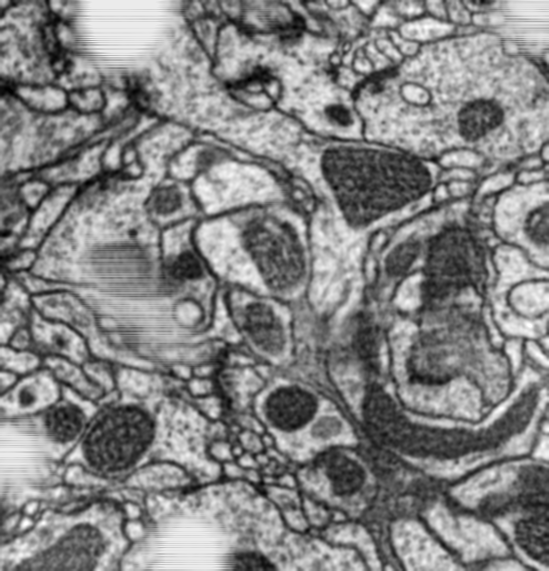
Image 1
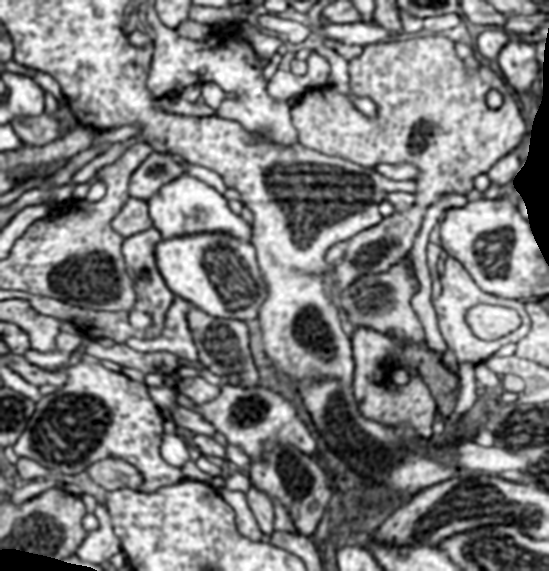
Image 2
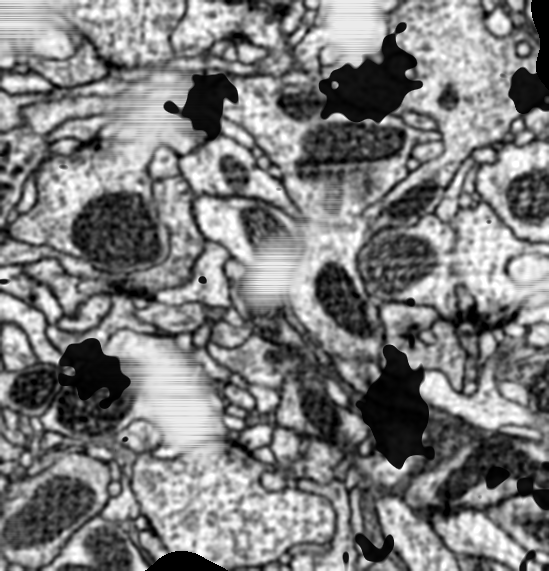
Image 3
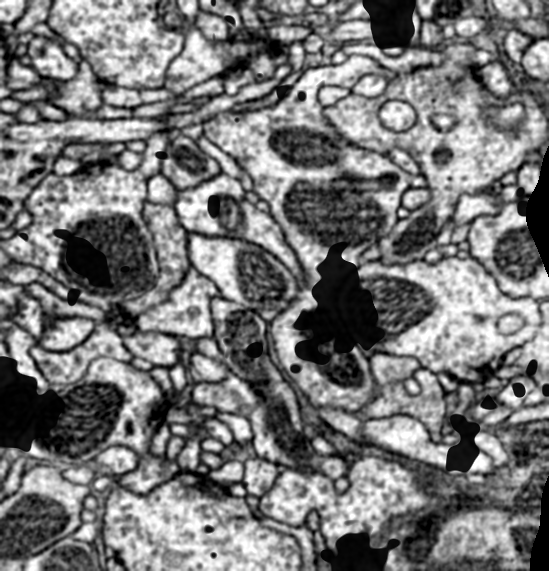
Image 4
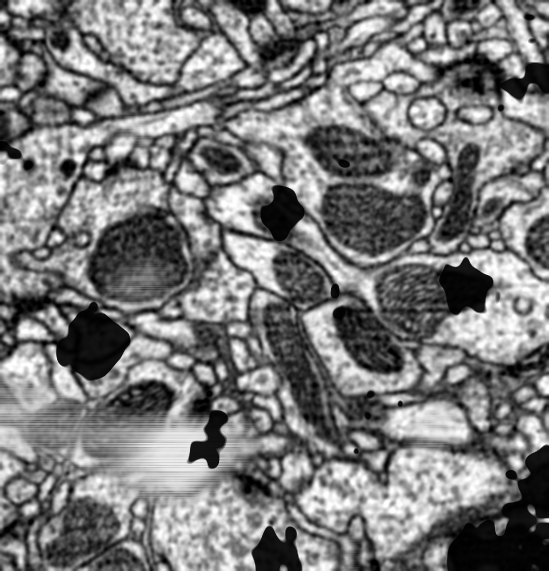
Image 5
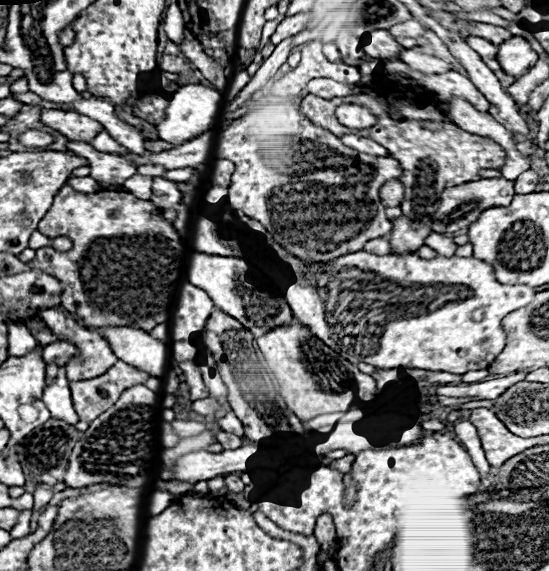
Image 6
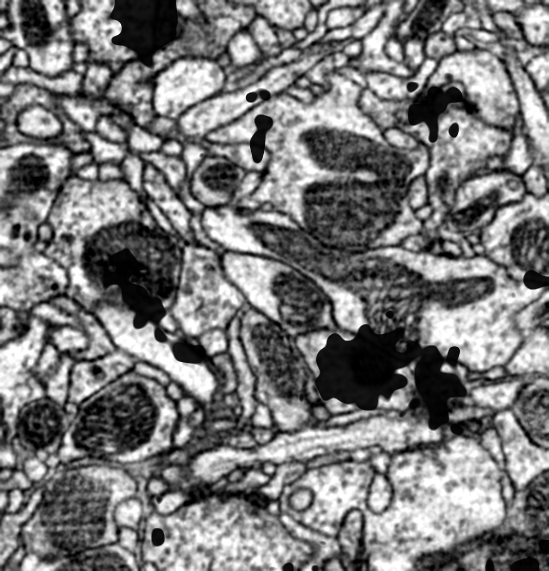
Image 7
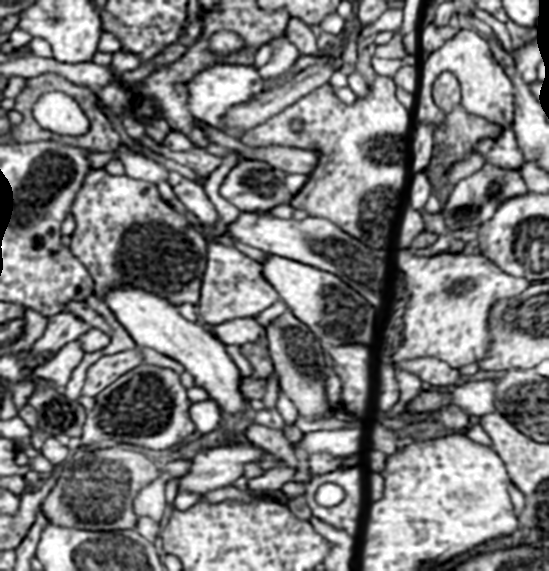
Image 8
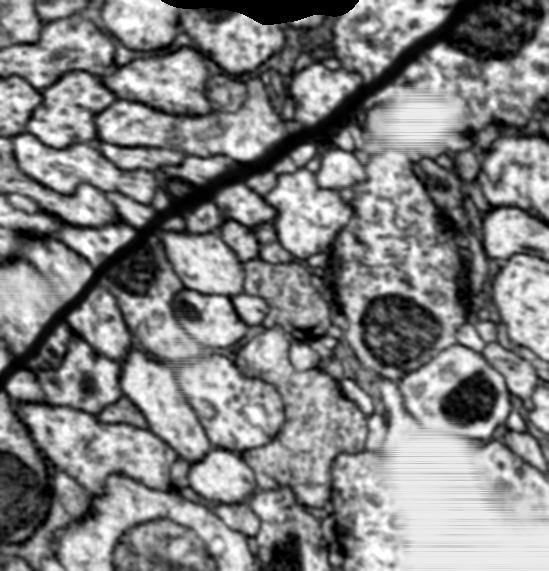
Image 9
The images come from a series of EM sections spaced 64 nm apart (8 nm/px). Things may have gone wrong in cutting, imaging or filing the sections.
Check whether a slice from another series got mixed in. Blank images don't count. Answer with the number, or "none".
9

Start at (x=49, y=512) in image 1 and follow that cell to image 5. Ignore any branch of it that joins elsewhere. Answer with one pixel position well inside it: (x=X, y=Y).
(x=98, y=515)

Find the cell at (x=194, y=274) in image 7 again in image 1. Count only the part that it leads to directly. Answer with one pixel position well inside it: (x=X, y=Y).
(x=223, y=328)

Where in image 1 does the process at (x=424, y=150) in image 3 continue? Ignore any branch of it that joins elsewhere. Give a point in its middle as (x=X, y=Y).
(x=457, y=189)

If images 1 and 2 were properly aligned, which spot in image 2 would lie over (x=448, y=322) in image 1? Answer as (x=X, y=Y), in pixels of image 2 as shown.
(x=407, y=331)

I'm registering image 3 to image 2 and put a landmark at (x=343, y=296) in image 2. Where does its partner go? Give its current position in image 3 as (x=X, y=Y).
(x=367, y=260)

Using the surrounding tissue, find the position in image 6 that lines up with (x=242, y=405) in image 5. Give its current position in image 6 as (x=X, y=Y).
(x=202, y=427)

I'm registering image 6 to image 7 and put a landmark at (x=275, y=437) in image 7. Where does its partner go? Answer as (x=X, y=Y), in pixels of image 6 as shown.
(x=246, y=442)

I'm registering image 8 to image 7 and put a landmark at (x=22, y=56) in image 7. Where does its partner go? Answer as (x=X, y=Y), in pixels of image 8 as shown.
(x=42, y=47)

